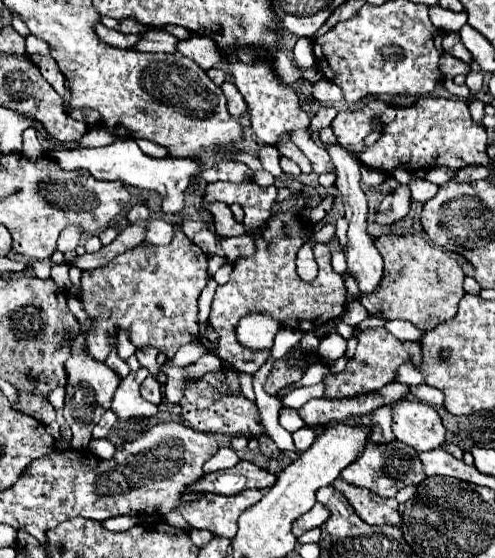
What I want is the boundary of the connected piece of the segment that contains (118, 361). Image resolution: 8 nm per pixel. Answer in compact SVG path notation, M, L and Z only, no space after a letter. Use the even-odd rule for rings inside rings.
M116 344L112 346L112 350L110 350L110 354L108 354L108 358L106 358L106 364L112 368L112 370L116 370L118 372L118 376L120 378L124 378L128 372L130 372L130 368L128 368L128 364L118 356L118 352L116 352Z

